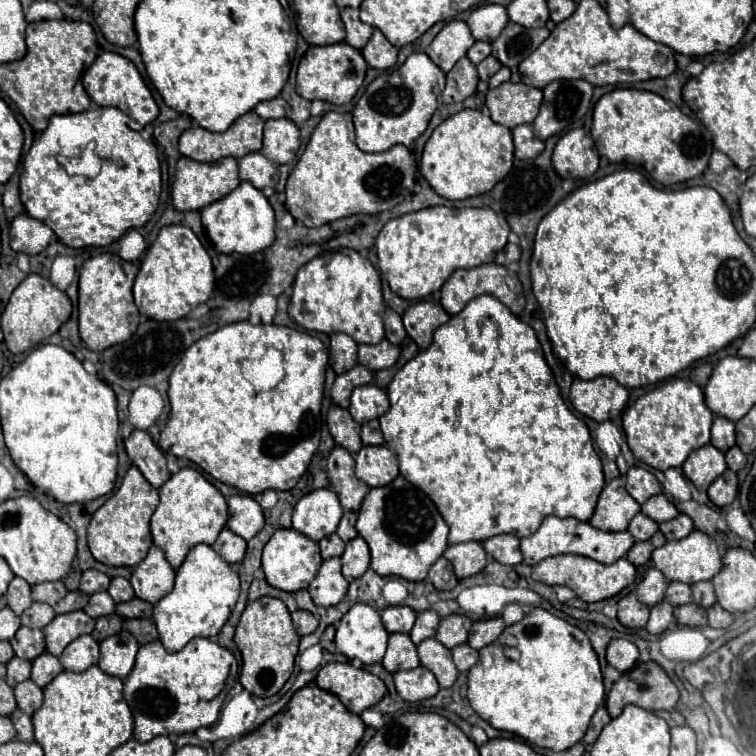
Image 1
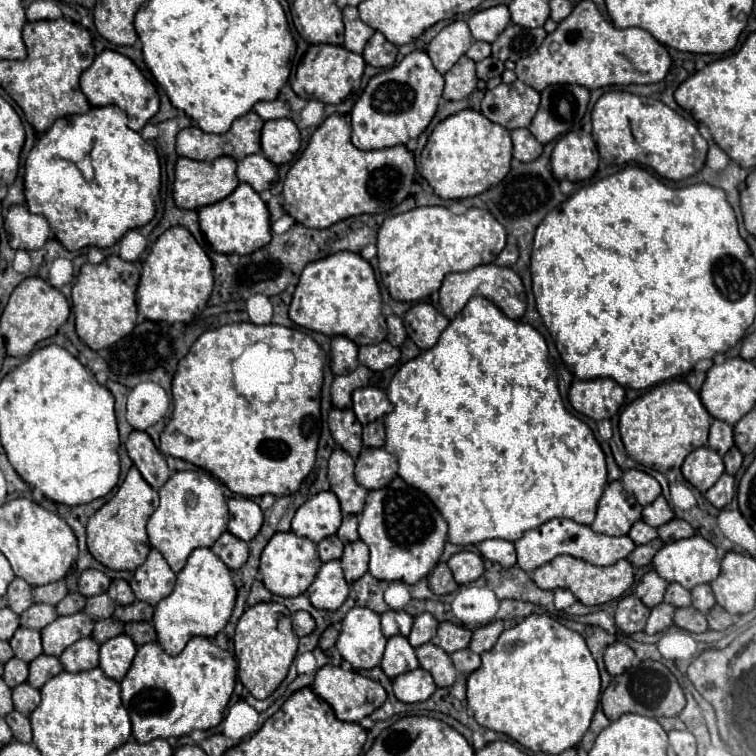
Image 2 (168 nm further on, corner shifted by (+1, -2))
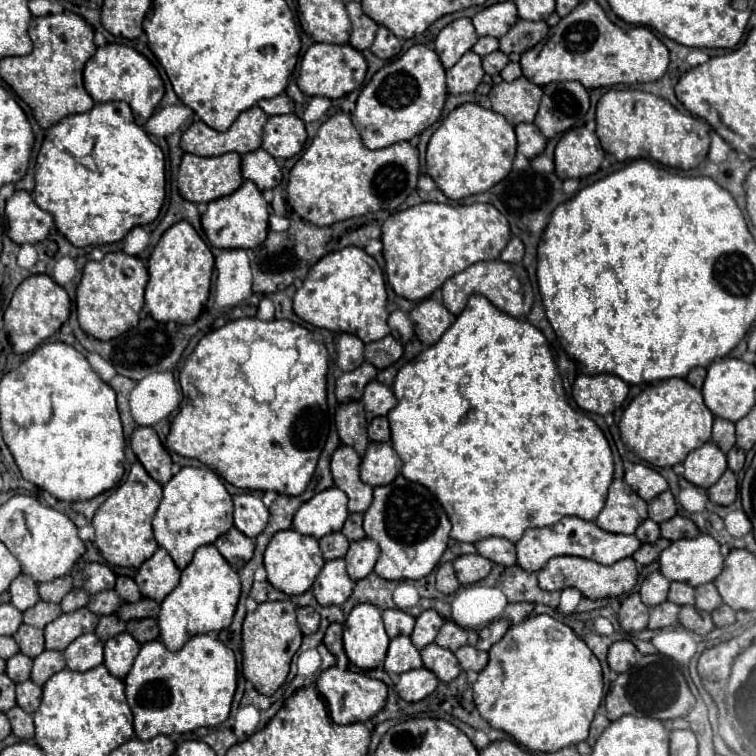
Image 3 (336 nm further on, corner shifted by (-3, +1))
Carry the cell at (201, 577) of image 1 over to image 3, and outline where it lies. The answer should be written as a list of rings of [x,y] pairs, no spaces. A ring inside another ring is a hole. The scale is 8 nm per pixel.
[[[213,544],[201,546],[189,566],[181,572],[179,586],[160,604],[158,626],[161,641],[169,650],[181,650],[195,634],[221,632],[231,624],[240,595],[241,583],[237,572]]]

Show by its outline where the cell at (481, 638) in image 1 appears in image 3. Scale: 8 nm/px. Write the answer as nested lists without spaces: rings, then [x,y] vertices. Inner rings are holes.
[[[505,618],[491,622],[491,624],[485,626],[483,630],[479,630],[477,648],[479,648],[479,650],[489,650],[495,642],[499,642],[499,640],[503,638],[503,634],[507,632],[507,628],[509,628],[509,622],[507,622]]]

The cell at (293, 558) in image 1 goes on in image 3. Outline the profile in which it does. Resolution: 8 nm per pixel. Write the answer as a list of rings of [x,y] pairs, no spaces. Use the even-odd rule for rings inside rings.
[[[289,528],[289,530],[281,530],[277,532],[267,550],[265,550],[265,570],[267,570],[267,580],[281,592],[289,594],[289,596],[297,596],[297,594],[303,594],[307,592],[317,574],[321,572],[325,560],[323,560],[323,554],[321,554],[321,548],[319,548],[319,542],[311,536],[305,536],[305,534],[299,534],[297,530]]]

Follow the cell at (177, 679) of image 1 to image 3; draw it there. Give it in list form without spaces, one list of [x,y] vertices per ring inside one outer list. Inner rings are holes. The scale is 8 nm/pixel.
[[[211,634],[193,636],[179,652],[171,652],[163,642],[153,640],[141,646],[123,682],[135,718],[135,736],[151,740],[159,734],[183,734],[201,726],[221,724],[231,710],[237,686],[237,662],[233,650]]]

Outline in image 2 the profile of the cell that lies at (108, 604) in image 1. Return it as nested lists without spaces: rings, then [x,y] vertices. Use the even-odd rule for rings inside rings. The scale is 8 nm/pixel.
[[[107,593],[89,597],[89,599],[87,599],[87,605],[85,605],[85,609],[83,609],[83,613],[87,613],[93,621],[107,619],[107,617],[113,615],[113,611],[115,611],[115,601],[113,601]]]

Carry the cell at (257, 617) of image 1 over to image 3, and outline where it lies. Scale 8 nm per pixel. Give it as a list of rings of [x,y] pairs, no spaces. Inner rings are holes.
[[[289,600],[261,602],[255,612],[249,612],[243,622],[243,676],[255,686],[257,692],[271,696],[279,690],[289,674],[289,664],[303,634],[295,618],[295,606]]]

